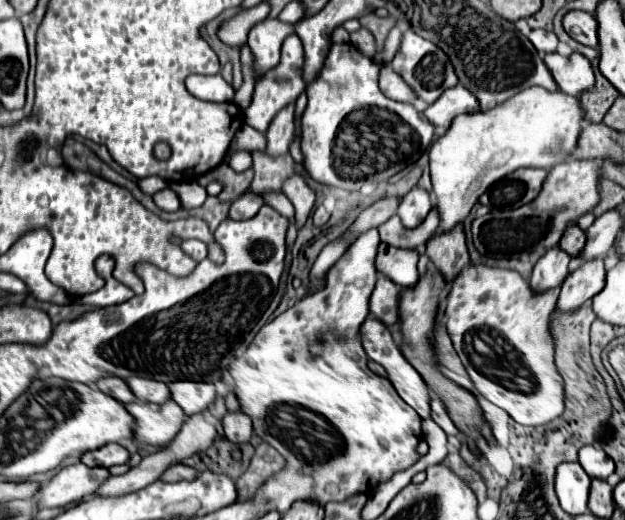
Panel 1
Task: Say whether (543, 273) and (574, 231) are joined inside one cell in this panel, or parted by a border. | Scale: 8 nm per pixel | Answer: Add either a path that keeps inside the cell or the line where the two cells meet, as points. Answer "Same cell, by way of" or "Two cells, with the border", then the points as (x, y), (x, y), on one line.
Two cells, with the border (558, 248), (561, 248), (563, 249), (563, 251), (566, 251), (572, 258)

